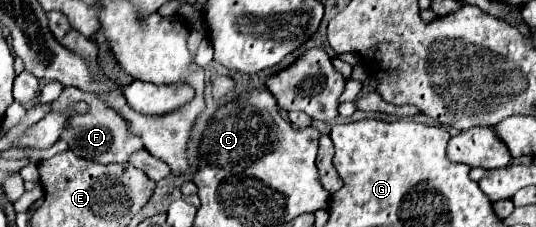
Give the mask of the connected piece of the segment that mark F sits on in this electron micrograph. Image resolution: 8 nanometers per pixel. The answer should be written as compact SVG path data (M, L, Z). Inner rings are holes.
M65 86L61 96L51 104L51 112L69 112L69 122L61 132L61 140L65 140L69 148L81 158L87 158L99 164L111 164L111 162L125 164L133 152L143 148L141 140L129 132L127 122L115 110L105 106L95 94L81 94L81 90L73 90L73 86ZM75 102L85 102L89 110L85 114L77 114L73 110Z

